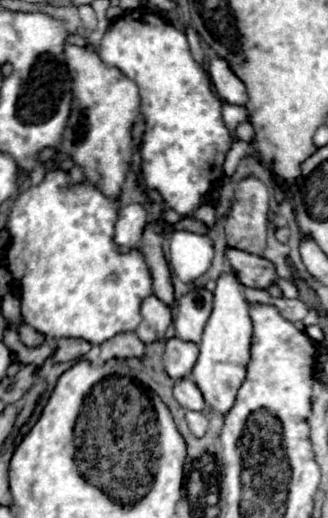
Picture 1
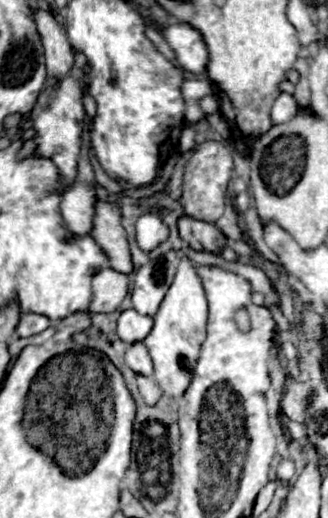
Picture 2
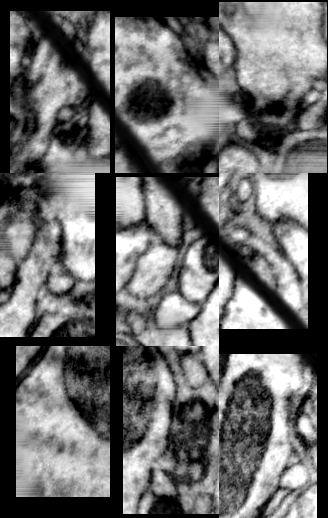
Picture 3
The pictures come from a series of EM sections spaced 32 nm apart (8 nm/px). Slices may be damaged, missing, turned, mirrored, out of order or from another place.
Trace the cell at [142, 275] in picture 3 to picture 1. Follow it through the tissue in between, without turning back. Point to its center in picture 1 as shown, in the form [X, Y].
[155, 314]

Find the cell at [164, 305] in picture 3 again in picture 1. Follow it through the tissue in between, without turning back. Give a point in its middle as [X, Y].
[179, 357]

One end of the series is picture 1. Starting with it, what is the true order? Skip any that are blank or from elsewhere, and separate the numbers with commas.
1, 2, 3

